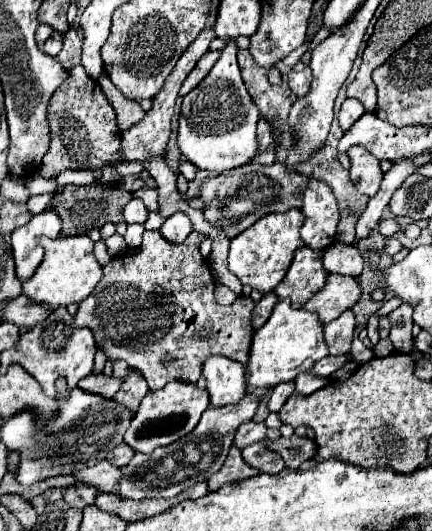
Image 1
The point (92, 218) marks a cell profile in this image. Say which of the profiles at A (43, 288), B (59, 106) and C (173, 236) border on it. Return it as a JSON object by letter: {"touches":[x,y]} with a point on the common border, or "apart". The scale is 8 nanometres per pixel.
{"A":{"touches":[73,235]},"B":{"touches":[106,187]},"C":"apart"}

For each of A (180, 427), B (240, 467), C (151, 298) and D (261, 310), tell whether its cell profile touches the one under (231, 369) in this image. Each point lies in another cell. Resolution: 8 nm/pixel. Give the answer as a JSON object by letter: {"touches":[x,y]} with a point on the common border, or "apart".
{"A":{"touches":[208,395]},"B":"apart","C":{"touches":[221,356]},"D":"apart"}

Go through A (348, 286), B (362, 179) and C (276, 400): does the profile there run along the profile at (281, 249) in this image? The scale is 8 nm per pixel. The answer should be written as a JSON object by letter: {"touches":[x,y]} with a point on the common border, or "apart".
{"A":"apart","B":"apart","C":"apart"}

